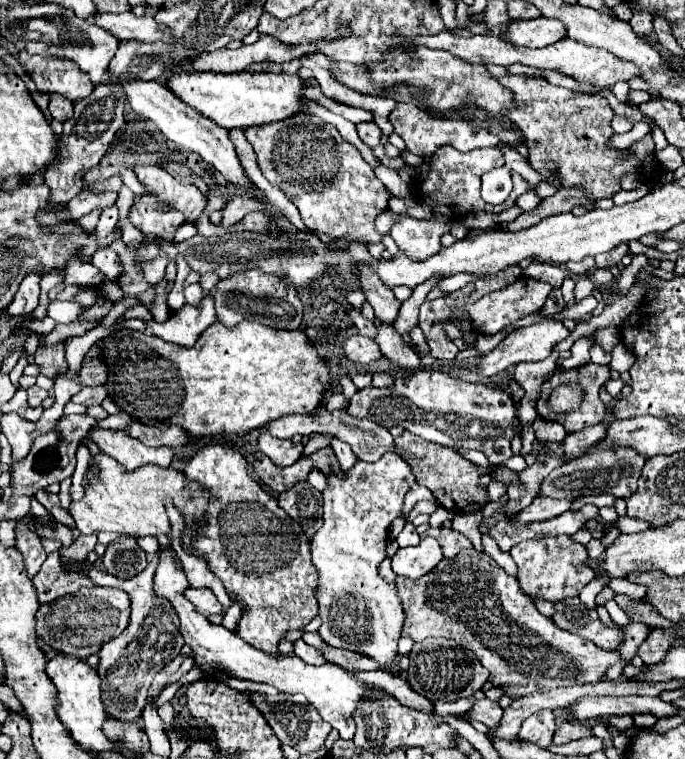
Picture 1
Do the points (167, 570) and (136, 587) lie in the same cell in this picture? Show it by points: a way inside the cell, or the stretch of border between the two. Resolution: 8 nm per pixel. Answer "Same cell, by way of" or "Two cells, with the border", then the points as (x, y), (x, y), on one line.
Two cells, with the border (160, 552), (158, 569), (155, 569), (153, 589), (155, 595), (170, 600), (172, 606), (174, 606), (179, 616), (179, 631), (182, 633), (185, 643)

